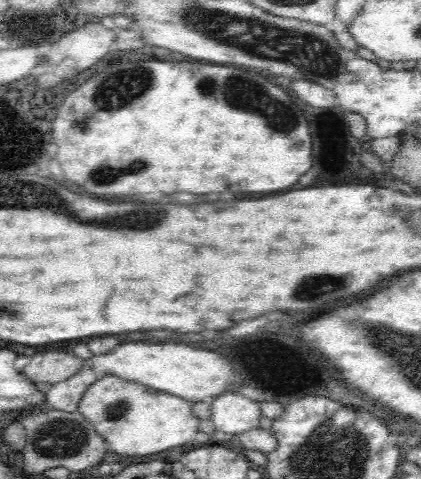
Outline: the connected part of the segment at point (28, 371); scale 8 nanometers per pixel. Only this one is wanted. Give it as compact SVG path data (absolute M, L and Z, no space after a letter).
M46 352L31 358L23 374L34 384L54 385L74 378L87 367L86 362L76 355Z

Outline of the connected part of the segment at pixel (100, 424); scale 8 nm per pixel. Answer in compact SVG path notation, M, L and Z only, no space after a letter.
M106 375L102 380L97 381L84 392L80 400L79 412L84 419L94 427L94 430L105 441L110 453L118 456L150 456L158 454L176 446L195 441L198 432L199 419L191 412L191 404L173 394L166 394L149 390L136 382L127 382L116 376Z

